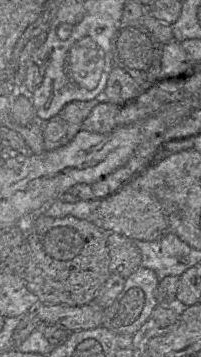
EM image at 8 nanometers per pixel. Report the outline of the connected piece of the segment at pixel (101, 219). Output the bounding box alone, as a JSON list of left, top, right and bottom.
[90,185,168,241]

